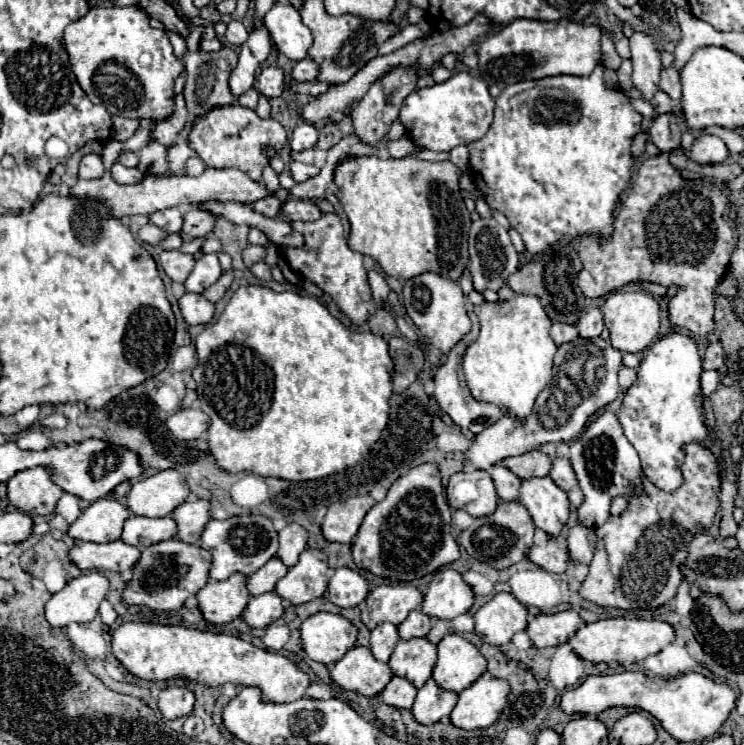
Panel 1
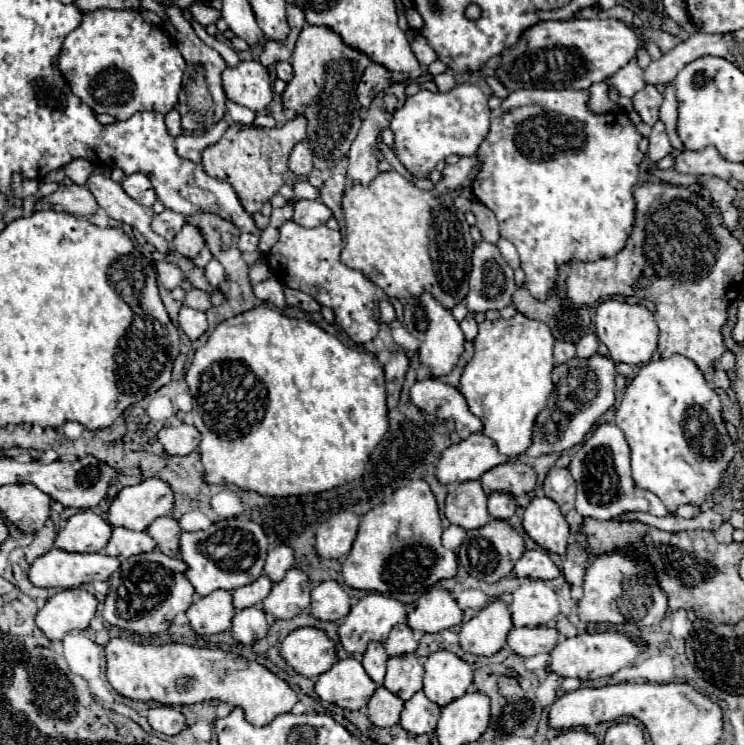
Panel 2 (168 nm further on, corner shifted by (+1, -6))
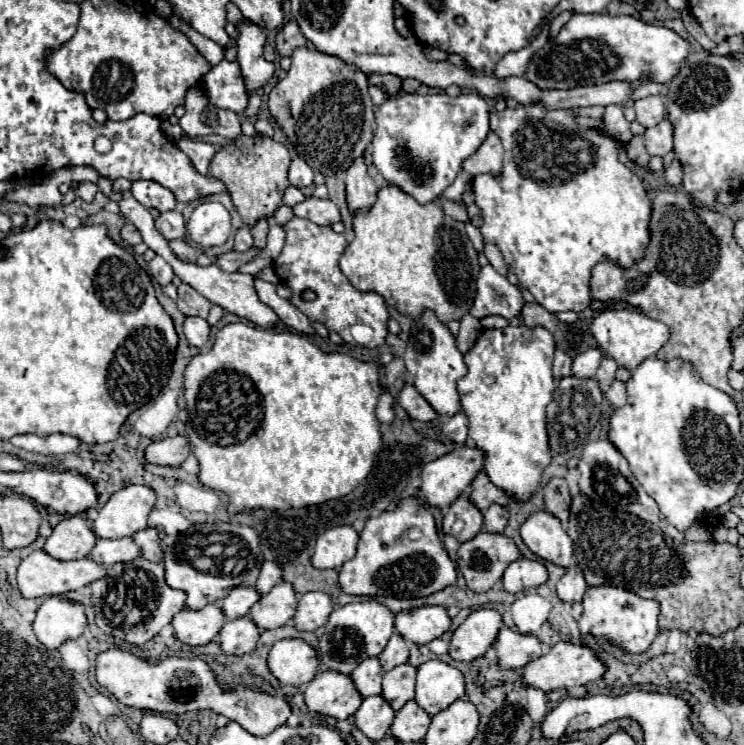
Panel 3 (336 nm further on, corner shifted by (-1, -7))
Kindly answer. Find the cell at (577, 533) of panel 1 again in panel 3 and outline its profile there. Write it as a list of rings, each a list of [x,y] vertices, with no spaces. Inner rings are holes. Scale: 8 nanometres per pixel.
[[[570,565],[566,569],[566,573],[562,575],[562,579],[556,583],[558,597],[562,601],[568,601],[568,603],[582,601],[582,595],[584,595],[586,589],[588,589],[588,583],[586,583],[584,573],[580,571],[578,565]]]

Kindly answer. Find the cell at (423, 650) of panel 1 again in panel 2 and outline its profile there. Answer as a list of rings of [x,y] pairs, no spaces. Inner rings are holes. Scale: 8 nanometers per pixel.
[[[416,654],[390,658],[384,688],[406,702],[418,690],[422,690],[422,678],[424,678],[424,666]]]

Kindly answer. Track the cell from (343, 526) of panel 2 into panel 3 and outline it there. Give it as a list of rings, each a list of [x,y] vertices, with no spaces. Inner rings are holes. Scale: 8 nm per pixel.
[[[340,525],[324,531],[314,547],[312,565],[316,569],[340,569],[356,555],[358,533],[350,525]]]

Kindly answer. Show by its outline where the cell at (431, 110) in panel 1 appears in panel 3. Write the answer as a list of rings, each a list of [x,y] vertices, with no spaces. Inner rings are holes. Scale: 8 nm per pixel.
[[[444,93],[388,97],[386,103],[376,109],[376,125],[372,141],[374,165],[388,183],[398,185],[418,203],[438,199],[462,169],[460,163],[482,145],[490,131],[488,105],[484,97],[476,93],[462,93],[454,99]]]

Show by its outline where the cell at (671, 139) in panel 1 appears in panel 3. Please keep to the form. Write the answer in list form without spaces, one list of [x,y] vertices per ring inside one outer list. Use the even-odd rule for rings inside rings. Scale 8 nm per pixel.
[[[664,119],[656,127],[646,129],[644,143],[646,143],[646,151],[650,155],[664,157],[666,153],[670,153],[672,151],[672,123],[668,119]]]

